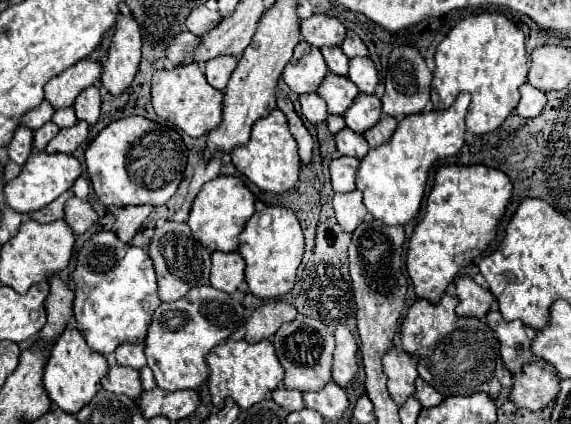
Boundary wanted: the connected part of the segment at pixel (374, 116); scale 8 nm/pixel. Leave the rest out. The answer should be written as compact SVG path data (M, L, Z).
M359 95L357 103L345 113L345 123L351 131L363 135L381 121L381 101L377 95Z

